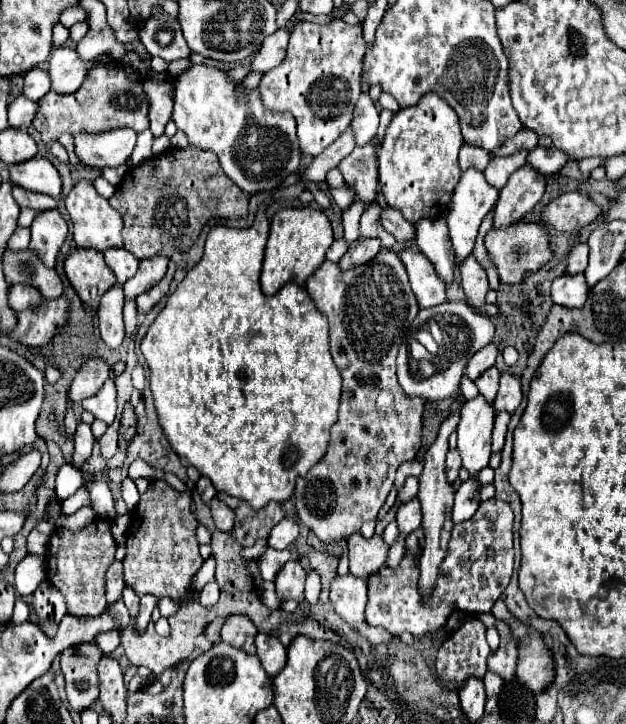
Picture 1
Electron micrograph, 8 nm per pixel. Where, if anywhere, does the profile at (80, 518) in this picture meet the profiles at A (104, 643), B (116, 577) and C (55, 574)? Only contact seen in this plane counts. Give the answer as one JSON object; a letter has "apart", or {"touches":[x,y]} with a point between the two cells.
{"A":"apart","B":"apart","C":{"touches":[80,530]}}

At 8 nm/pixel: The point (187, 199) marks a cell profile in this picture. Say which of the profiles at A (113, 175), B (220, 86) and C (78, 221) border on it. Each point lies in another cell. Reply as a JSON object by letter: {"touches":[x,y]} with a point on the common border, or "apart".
{"A":{"touches":[123,177]},"B":{"touches":[221,168]},"C":{"touches":[122,219]}}

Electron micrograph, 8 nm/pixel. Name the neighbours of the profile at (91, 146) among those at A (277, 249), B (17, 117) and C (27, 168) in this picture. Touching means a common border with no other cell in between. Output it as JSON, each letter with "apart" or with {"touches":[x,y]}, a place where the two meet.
{"A":"apart","B":"apart","C":"apart"}

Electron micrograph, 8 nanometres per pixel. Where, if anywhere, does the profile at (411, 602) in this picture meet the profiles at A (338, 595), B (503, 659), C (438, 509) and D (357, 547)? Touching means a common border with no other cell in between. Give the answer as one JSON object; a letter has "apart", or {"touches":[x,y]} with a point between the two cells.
{"A":{"touches":[367,601]},"B":{"touches":[482,612]},"C":{"touches":[438,570]},"D":{"touches":[376,570]}}

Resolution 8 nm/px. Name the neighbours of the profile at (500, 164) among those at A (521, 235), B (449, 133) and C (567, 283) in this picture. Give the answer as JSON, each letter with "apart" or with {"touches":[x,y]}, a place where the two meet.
{"A":"apart","B":"apart","C":"apart"}

